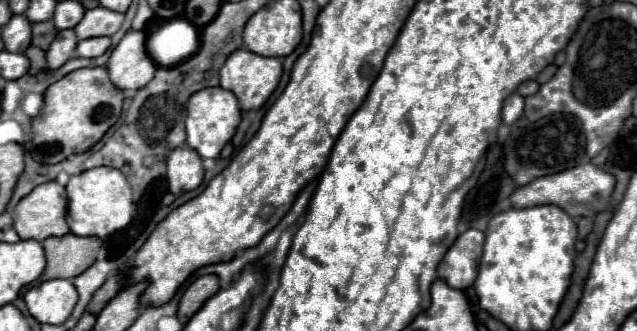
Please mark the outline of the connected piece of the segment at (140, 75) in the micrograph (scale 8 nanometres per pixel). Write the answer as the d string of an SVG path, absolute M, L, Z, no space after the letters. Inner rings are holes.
M129 31L113 49L109 59L111 81L123 91L137 91L155 77L155 61L147 53L147 35L143 31Z

